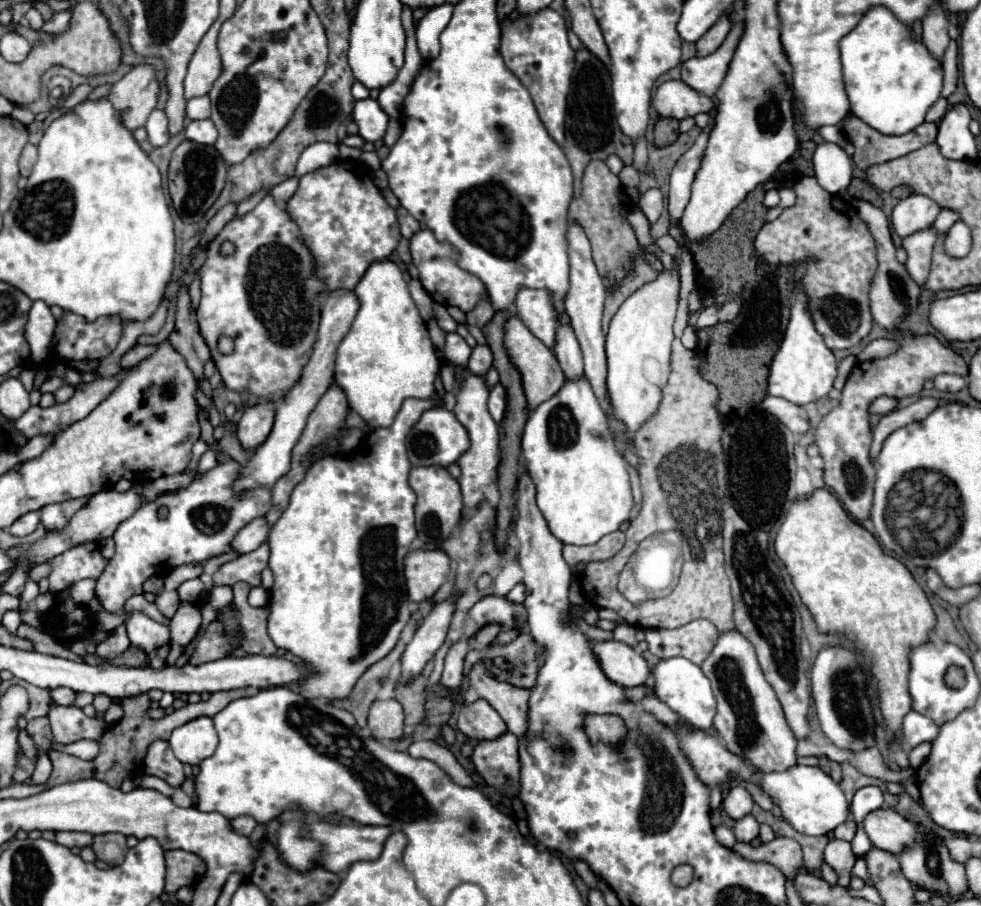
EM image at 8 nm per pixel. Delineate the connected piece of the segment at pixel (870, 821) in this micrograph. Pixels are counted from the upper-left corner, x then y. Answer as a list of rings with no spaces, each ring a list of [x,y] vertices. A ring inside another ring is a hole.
[[[894,809],[872,811],[864,821],[864,829],[874,847],[890,851],[892,855],[900,855],[912,843],[922,843],[928,839],[916,823],[904,819]]]

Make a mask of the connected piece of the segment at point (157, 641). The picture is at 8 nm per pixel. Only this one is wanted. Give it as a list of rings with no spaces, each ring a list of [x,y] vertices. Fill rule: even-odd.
[[[130,611],[126,615],[124,625],[126,625],[130,641],[148,653],[162,647],[162,645],[168,645],[168,641],[170,641],[168,627],[156,623],[154,619],[150,619],[142,611]]]

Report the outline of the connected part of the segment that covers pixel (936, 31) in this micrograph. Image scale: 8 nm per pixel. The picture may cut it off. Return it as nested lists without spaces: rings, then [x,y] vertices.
[[[934,5],[932,11],[926,15],[926,19],[922,21],[922,43],[926,45],[926,49],[930,51],[930,55],[942,63],[944,59],[944,51],[950,43],[950,37],[948,37],[948,19],[944,15],[944,11],[940,9],[940,5]]]

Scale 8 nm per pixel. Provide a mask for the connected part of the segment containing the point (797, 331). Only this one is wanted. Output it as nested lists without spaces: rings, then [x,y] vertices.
[[[796,291],[794,301],[792,301],[792,317],[790,317],[784,341],[770,365],[768,395],[784,397],[784,399],[792,401],[794,405],[808,405],[830,393],[834,377],[836,377],[836,359],[814,329],[810,313],[806,311],[804,293]]]

